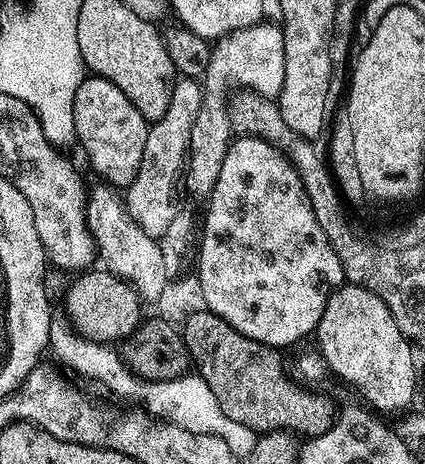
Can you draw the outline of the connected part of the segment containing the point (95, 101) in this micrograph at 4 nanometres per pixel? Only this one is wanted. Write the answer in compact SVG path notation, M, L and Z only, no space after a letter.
M84 77L83 83L73 96L73 120L75 138L83 145L92 166L110 185L126 188L137 176L141 160L145 156L145 140L149 123L133 108L133 100L104 78Z

